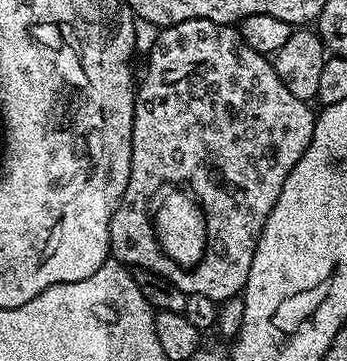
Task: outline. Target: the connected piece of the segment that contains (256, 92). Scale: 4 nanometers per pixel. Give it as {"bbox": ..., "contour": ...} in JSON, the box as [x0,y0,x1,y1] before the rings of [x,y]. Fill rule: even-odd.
{"bbox":[109,19,315,301],"contour":[[[192,19],[161,29],[154,47],[147,54],[147,60],[149,64],[145,67],[145,76],[142,79],[140,76],[133,100],[133,152],[129,184],[109,222],[109,249],[112,258],[130,268],[162,275],[167,281],[171,281],[171,285],[183,289],[186,296],[202,294],[222,301],[233,295],[241,295],[269,210],[279,197],[279,189],[283,189],[283,181],[287,181],[287,173],[291,173],[299,157],[303,157],[311,141],[315,111],[309,108],[312,106],[306,100],[294,97],[287,85],[279,81],[279,73],[275,73],[270,56],[255,53],[255,49],[251,49],[251,45],[243,41],[240,30],[228,23]]]}

